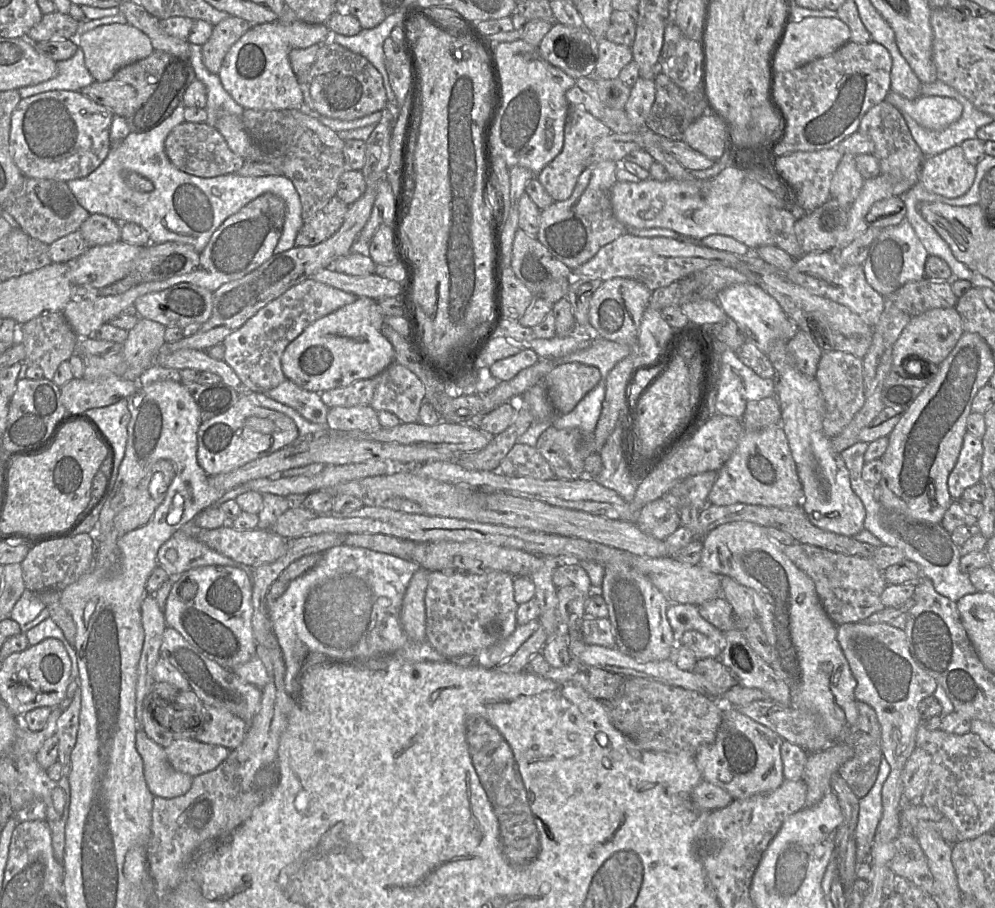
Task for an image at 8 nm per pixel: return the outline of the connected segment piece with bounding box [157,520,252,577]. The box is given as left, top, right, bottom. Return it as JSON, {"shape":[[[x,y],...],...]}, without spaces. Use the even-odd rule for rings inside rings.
{"shape":[[[193,520],[189,521],[159,548],[158,563],[170,577],[178,577],[187,570],[211,565],[237,566],[249,572],[252,567],[239,564],[199,541],[197,534],[201,529]]]}

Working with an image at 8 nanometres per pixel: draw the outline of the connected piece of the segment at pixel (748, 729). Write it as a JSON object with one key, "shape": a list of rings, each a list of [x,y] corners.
{"shape":[[[721,703],[722,722],[715,741],[701,746],[695,753],[702,781],[727,791],[733,800],[746,799],[776,790],[784,781],[781,737],[768,727],[740,713],[735,706]]]}

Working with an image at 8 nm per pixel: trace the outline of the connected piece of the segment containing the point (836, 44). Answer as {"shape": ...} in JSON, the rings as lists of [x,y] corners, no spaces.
{"shape":[[[809,17],[788,26],[784,41],[775,59],[778,73],[790,71],[819,58],[832,54],[848,43],[851,38],[849,27],[839,18]]]}

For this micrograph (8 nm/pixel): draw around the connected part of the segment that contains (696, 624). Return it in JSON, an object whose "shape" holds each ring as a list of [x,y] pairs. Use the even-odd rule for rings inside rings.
{"shape":[[[669,602],[666,614],[676,637],[676,643],[684,632],[694,630],[714,641],[723,650],[723,632],[706,621],[698,611],[698,606],[689,603]]]}

